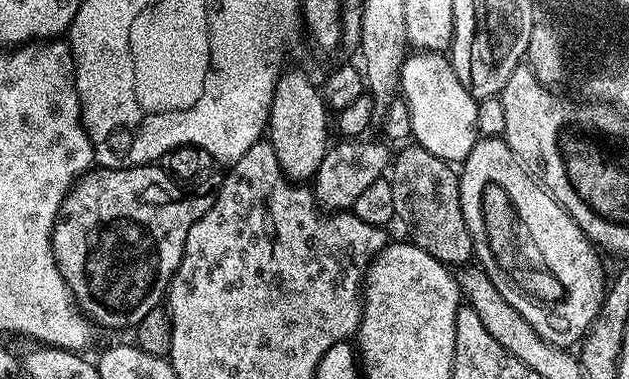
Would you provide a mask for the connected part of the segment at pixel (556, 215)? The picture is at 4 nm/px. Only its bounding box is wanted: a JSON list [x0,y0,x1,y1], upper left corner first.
[509,177,607,347]

